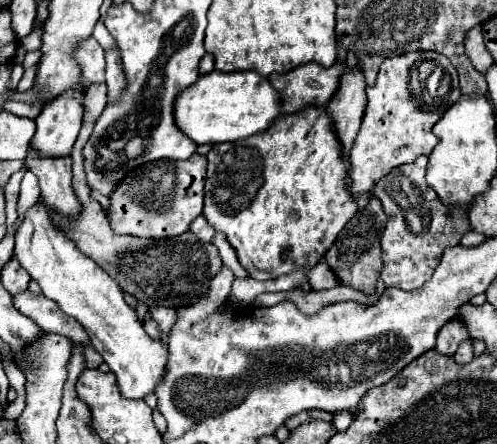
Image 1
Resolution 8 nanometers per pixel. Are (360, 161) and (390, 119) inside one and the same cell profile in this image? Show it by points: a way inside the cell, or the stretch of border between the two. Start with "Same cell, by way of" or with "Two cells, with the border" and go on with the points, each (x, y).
Same cell, by way of (389, 142)

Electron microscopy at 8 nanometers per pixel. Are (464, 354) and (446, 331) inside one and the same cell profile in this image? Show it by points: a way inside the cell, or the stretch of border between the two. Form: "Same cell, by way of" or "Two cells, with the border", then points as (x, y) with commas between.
Two cells, with the border (453, 356), (457, 352), (457, 349), (459, 348), (459, 345), (461, 345), (461, 343), (464, 343), (465, 341), (470, 341), (471, 339)

